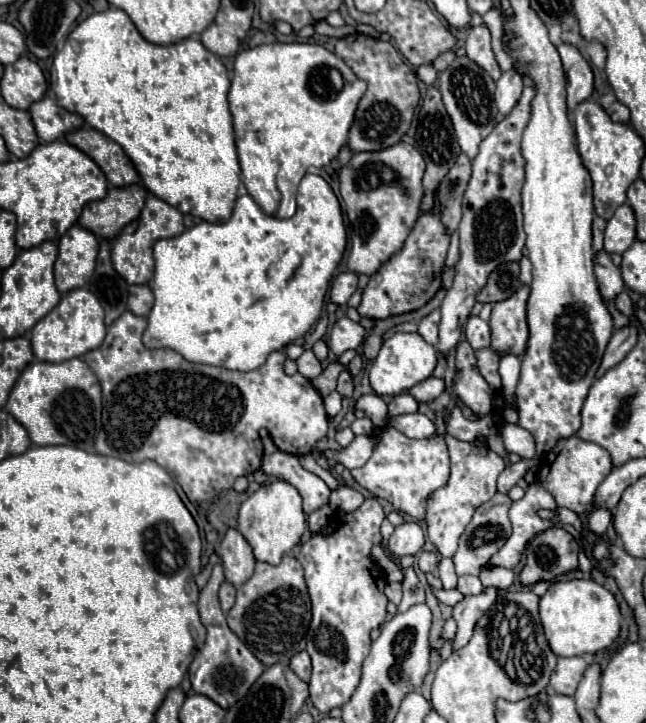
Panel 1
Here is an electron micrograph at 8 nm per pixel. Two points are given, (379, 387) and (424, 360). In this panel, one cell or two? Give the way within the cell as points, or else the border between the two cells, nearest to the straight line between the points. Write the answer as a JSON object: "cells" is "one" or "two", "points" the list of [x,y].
{"cells":"one","points":[[403,364],[409,355]]}

